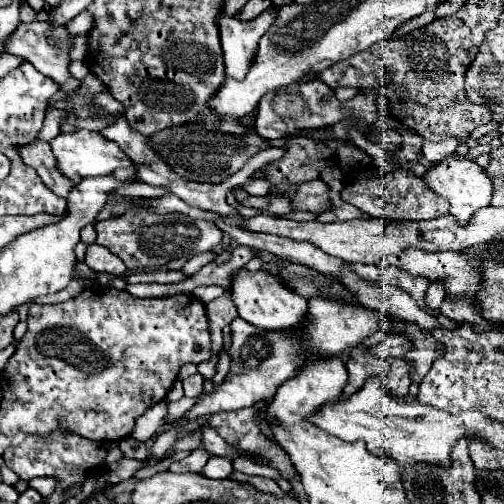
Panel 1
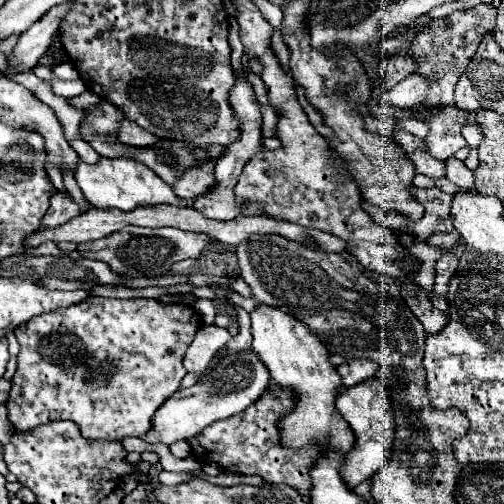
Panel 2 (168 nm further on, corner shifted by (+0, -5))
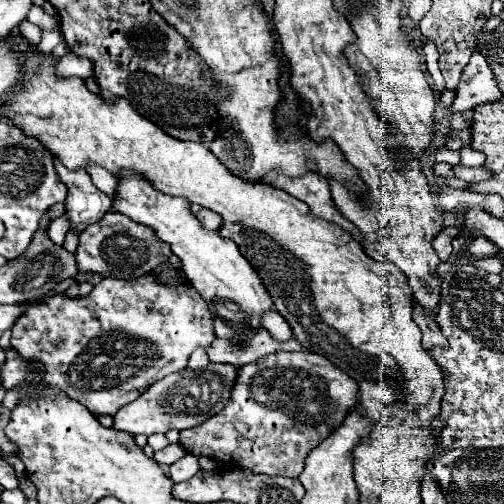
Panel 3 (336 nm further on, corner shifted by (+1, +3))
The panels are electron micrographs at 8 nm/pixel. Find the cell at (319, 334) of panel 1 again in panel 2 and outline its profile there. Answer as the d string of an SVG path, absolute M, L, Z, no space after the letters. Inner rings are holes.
M253 350L227 354L211 372L211 378L207 382L179 390L165 404L161 404L161 408L157 408L157 412L153 414L149 432L143 434L141 438L149 444L163 442L167 446L177 440L189 440L195 434L199 434L205 426L229 418L233 414L239 414L251 404L255 404L255 400L259 400L261 394L267 392L269 384L271 384L269 370L265 368L265 364L261 364L259 356Z

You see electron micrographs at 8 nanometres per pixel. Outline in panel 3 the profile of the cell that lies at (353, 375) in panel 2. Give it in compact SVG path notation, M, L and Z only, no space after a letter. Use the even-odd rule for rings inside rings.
M274 352L252 364L240 368L236 388L232 388L232 400L204 424L180 432L180 444L188 454L216 458L220 462L248 468L256 474L298 478L304 468L304 458L314 450L332 430L336 430L348 408L356 404L356 382L342 370L314 352Z

